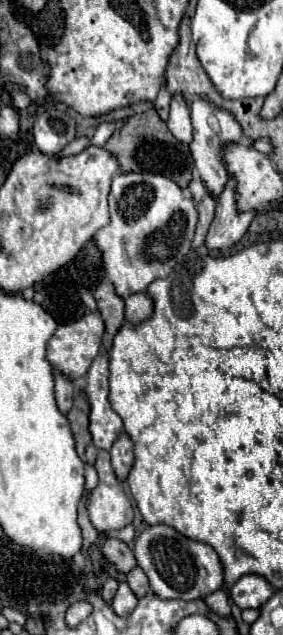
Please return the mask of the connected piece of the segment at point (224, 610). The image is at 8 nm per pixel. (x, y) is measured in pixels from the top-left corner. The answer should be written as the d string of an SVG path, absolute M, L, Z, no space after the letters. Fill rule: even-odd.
M220 589L211 595L208 595L204 602L216 614L221 617L232 616L231 607L228 603L228 598L224 590Z

